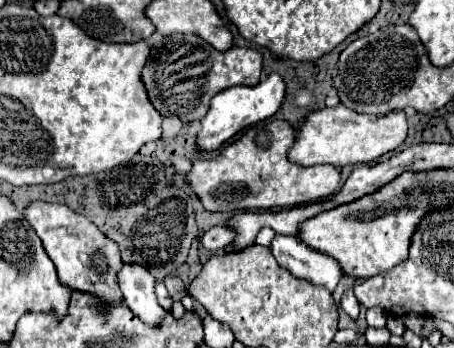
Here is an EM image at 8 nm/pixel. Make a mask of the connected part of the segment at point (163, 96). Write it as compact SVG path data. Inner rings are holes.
M169 35L151 47L149 61L143 69L143 85L153 107L163 117L179 117L181 121L201 121L213 95L233 85L257 85L261 79L261 53L247 47L231 47L227 51L213 49L197 35Z

